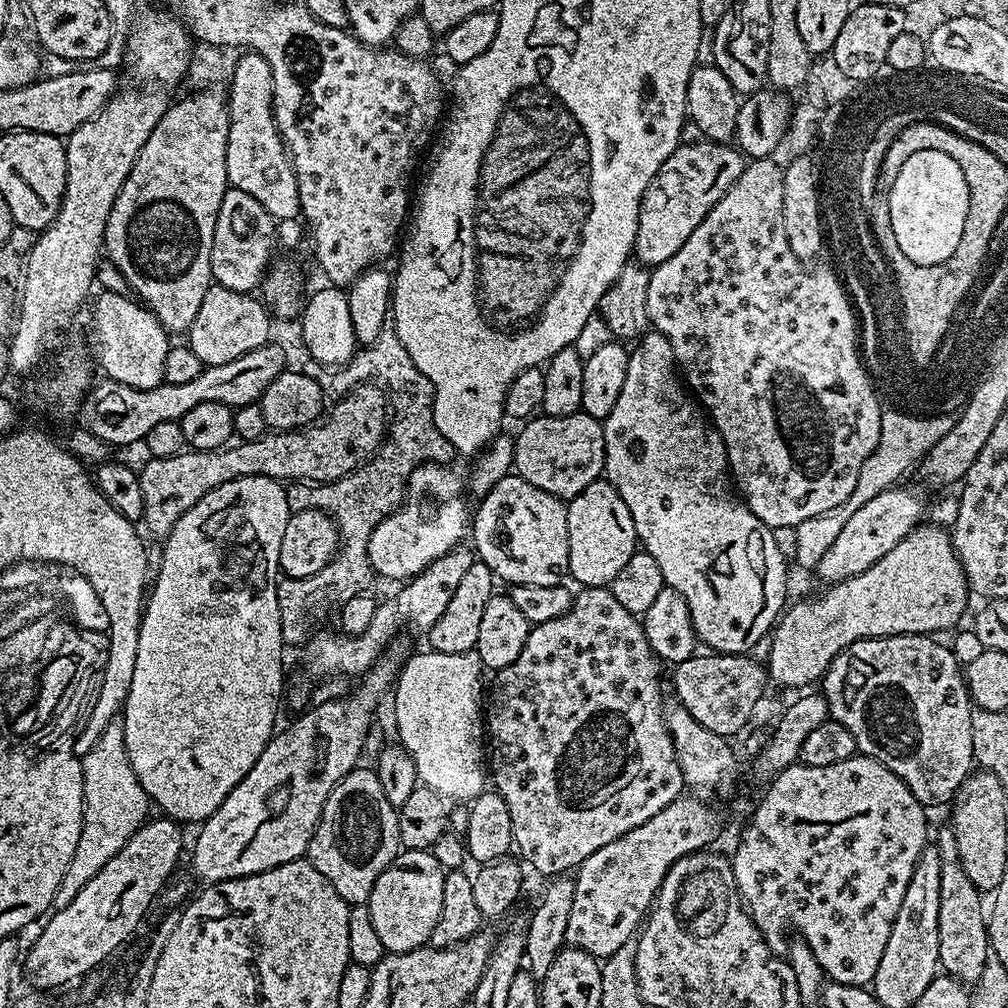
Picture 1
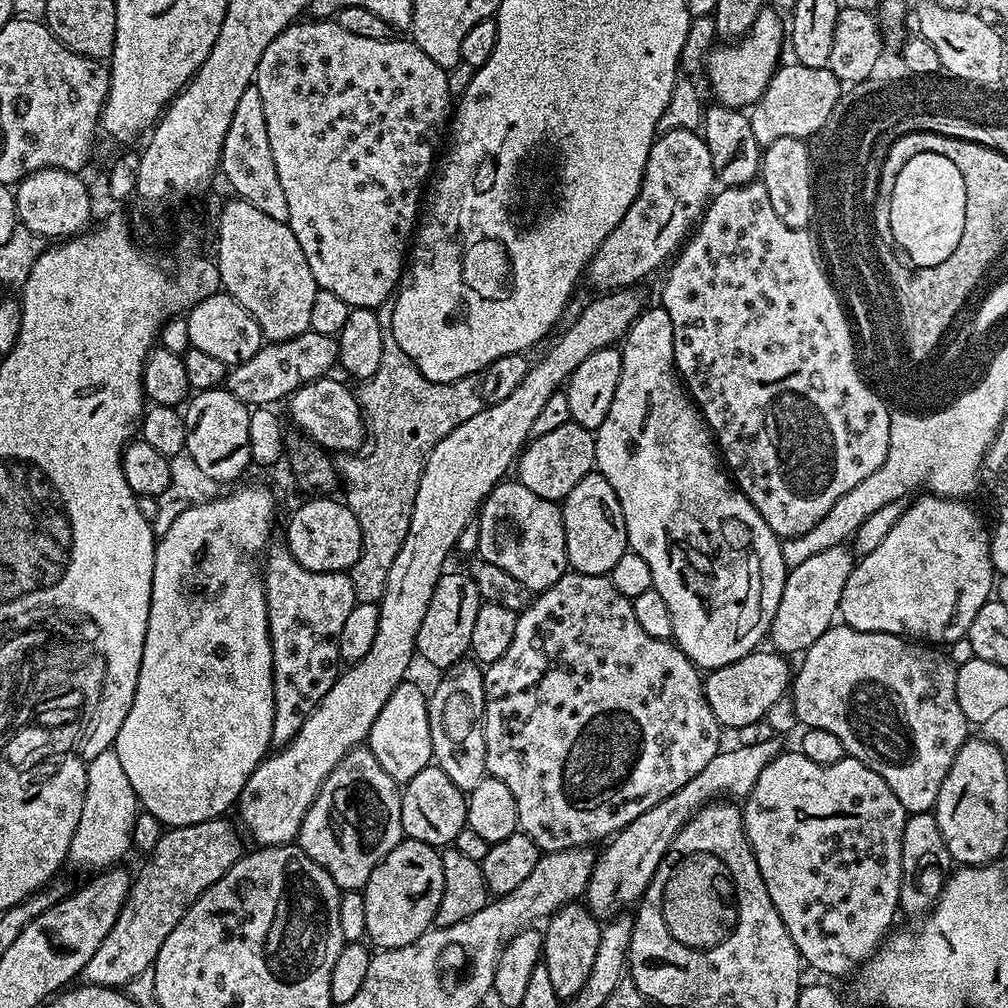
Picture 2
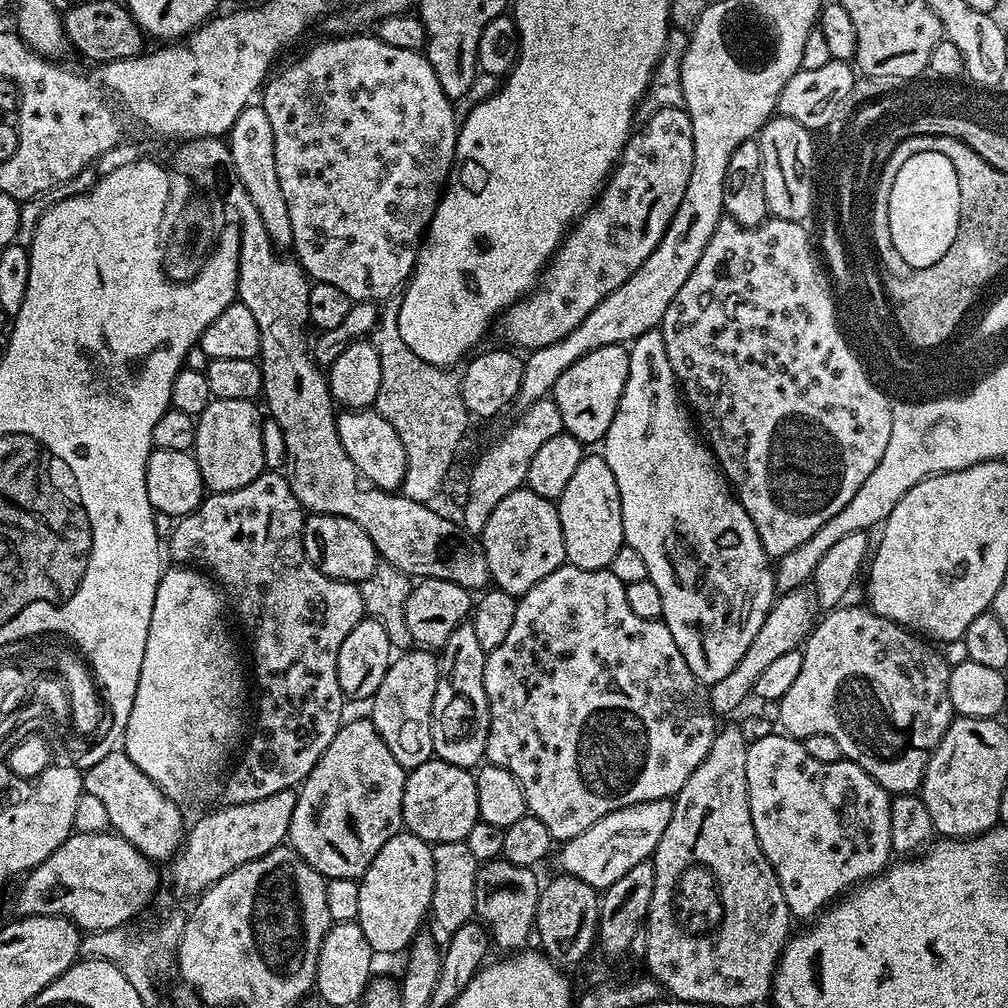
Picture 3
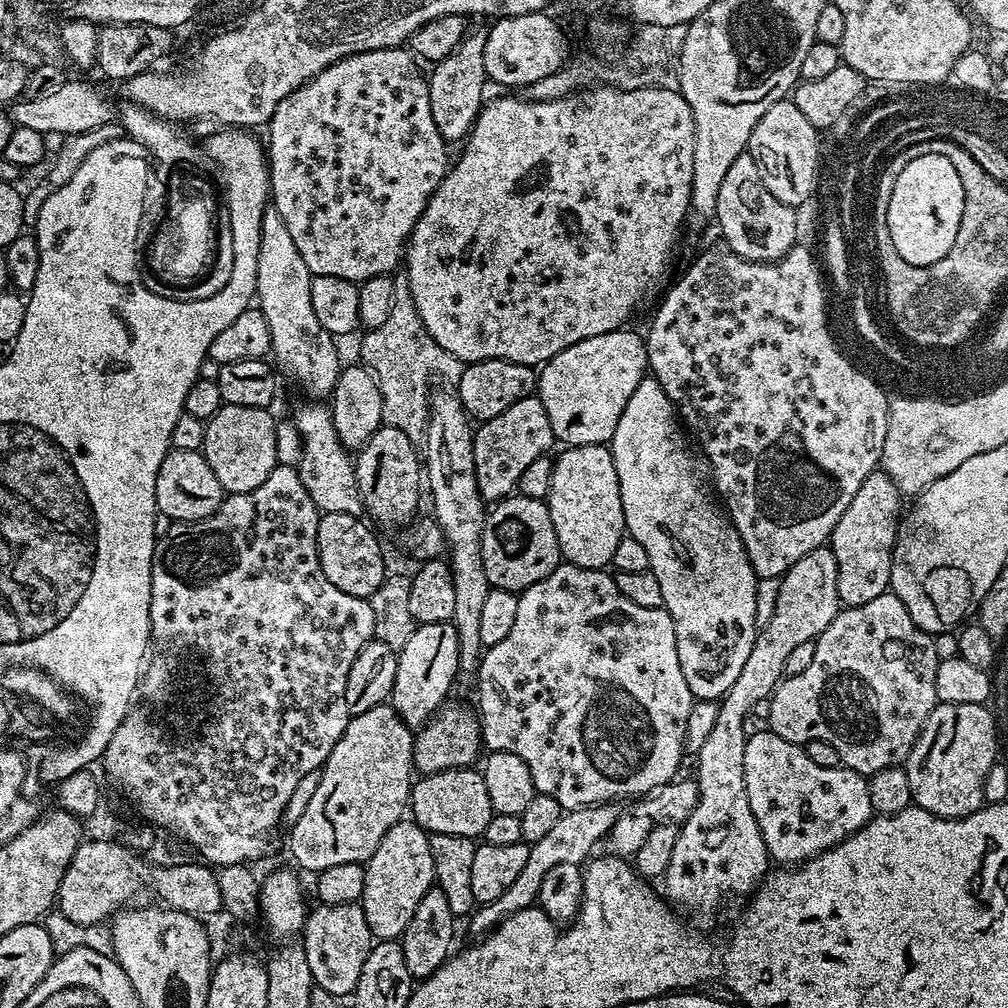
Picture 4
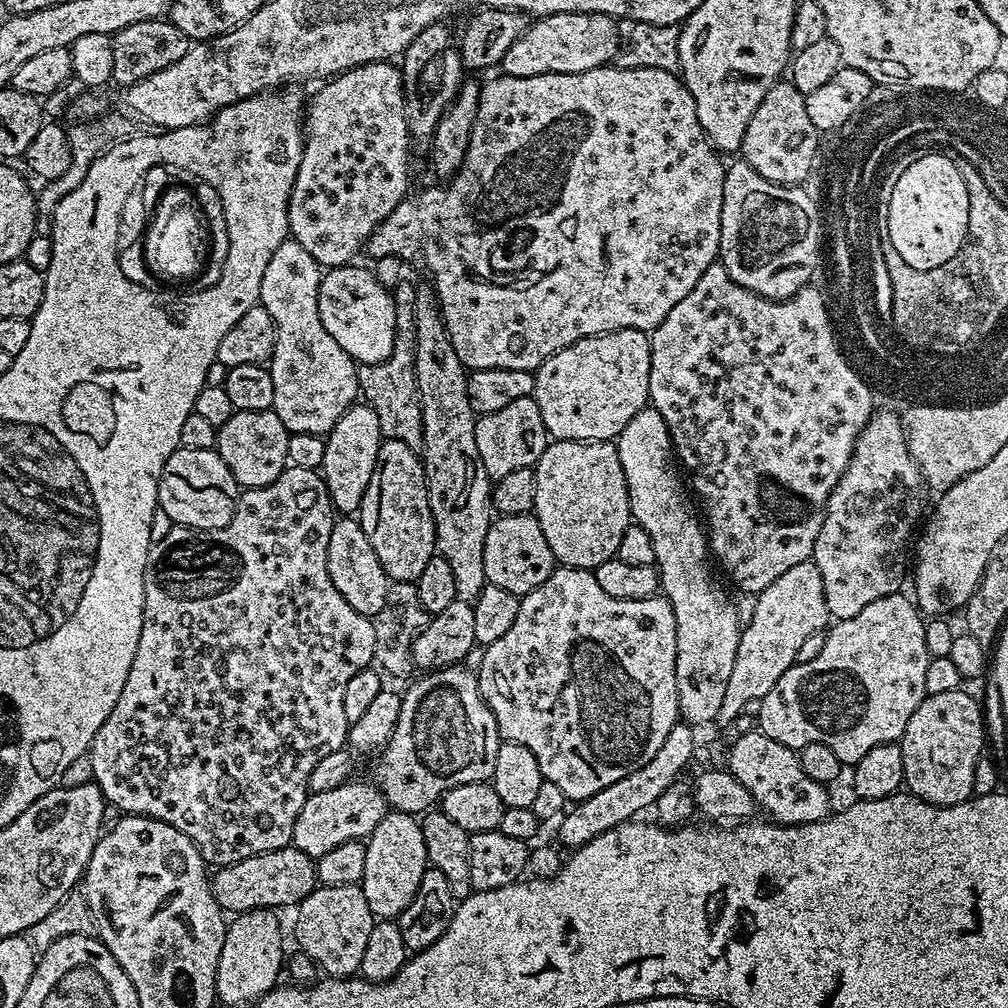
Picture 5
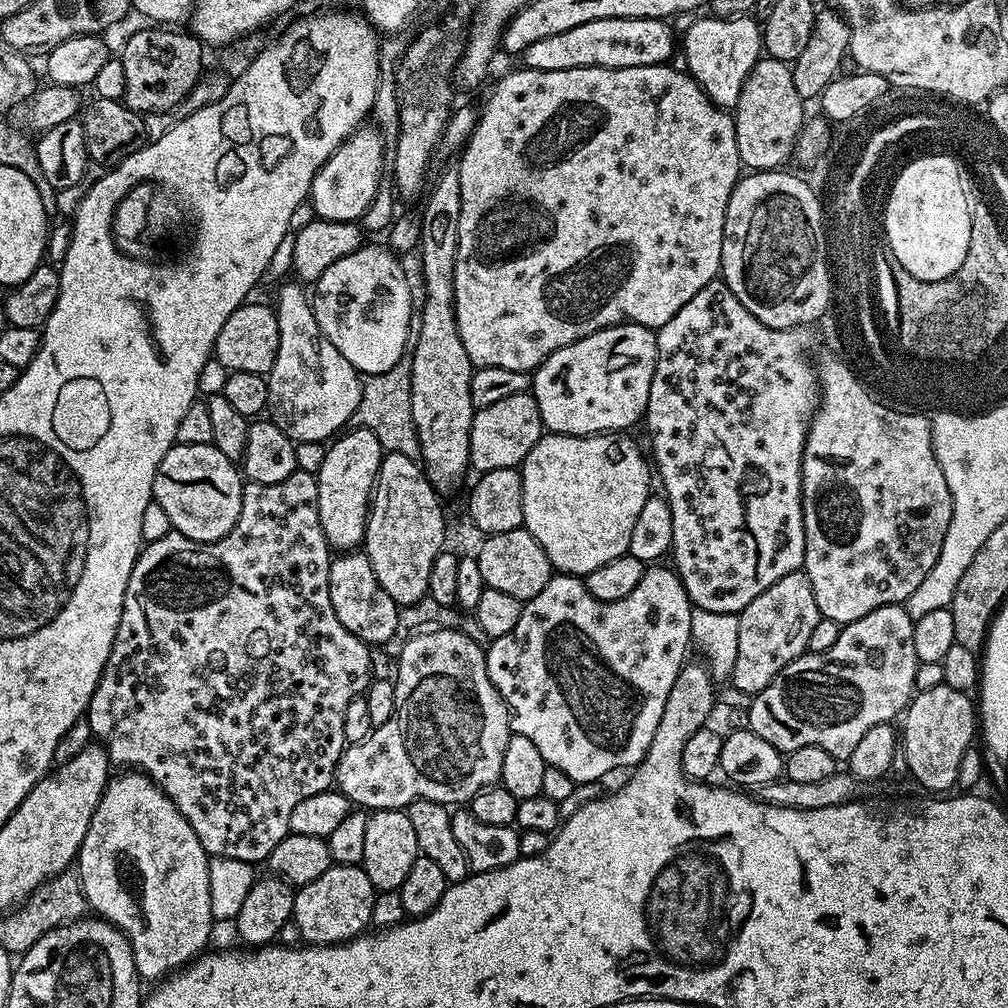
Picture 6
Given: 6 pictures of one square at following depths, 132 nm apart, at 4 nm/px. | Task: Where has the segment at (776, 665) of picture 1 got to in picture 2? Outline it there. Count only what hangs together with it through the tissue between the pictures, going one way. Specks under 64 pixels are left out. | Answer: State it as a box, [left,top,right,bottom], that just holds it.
[839,494,994,646]

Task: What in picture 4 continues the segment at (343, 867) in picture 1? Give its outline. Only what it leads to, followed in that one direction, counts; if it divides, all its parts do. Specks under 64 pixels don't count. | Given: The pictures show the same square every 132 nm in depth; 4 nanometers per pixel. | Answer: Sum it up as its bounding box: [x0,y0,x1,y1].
[288,702,414,874]

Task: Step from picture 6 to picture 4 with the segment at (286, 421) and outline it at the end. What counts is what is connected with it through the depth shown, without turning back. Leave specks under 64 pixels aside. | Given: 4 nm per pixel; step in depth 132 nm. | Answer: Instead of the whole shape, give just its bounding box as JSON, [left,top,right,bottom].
[256,206,342,398]

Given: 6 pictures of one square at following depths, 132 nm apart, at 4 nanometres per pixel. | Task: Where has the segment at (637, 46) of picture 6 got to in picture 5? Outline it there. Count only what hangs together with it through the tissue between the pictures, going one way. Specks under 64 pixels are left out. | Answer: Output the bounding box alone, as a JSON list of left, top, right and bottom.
[499,12,622,78]

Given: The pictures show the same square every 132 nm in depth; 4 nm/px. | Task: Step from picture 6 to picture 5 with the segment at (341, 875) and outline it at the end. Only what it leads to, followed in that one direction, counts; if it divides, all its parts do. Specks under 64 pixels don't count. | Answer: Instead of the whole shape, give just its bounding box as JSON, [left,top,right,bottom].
[296,884,374,978]

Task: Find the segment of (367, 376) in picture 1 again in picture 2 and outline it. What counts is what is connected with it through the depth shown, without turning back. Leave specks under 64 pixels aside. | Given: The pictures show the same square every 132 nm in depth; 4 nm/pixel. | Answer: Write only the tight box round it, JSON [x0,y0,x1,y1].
[342,307,486,604]

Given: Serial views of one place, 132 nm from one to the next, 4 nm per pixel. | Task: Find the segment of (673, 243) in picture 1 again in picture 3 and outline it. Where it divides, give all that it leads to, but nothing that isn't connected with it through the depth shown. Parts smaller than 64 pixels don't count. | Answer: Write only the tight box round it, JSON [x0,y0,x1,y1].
[498,108,694,350]

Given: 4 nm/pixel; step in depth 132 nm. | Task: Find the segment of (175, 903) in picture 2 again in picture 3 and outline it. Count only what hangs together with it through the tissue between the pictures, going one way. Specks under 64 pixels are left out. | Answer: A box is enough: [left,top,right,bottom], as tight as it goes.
[172,788,296,897]

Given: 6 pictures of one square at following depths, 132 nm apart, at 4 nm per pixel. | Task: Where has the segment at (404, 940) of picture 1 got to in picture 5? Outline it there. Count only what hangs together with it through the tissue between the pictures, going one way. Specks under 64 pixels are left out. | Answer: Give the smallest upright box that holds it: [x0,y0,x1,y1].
[362,812,428,920]

